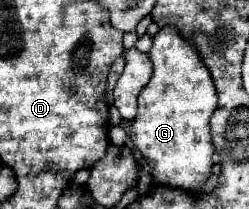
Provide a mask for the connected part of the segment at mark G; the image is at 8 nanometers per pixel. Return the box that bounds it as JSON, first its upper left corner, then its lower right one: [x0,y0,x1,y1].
[130,25,218,193]

